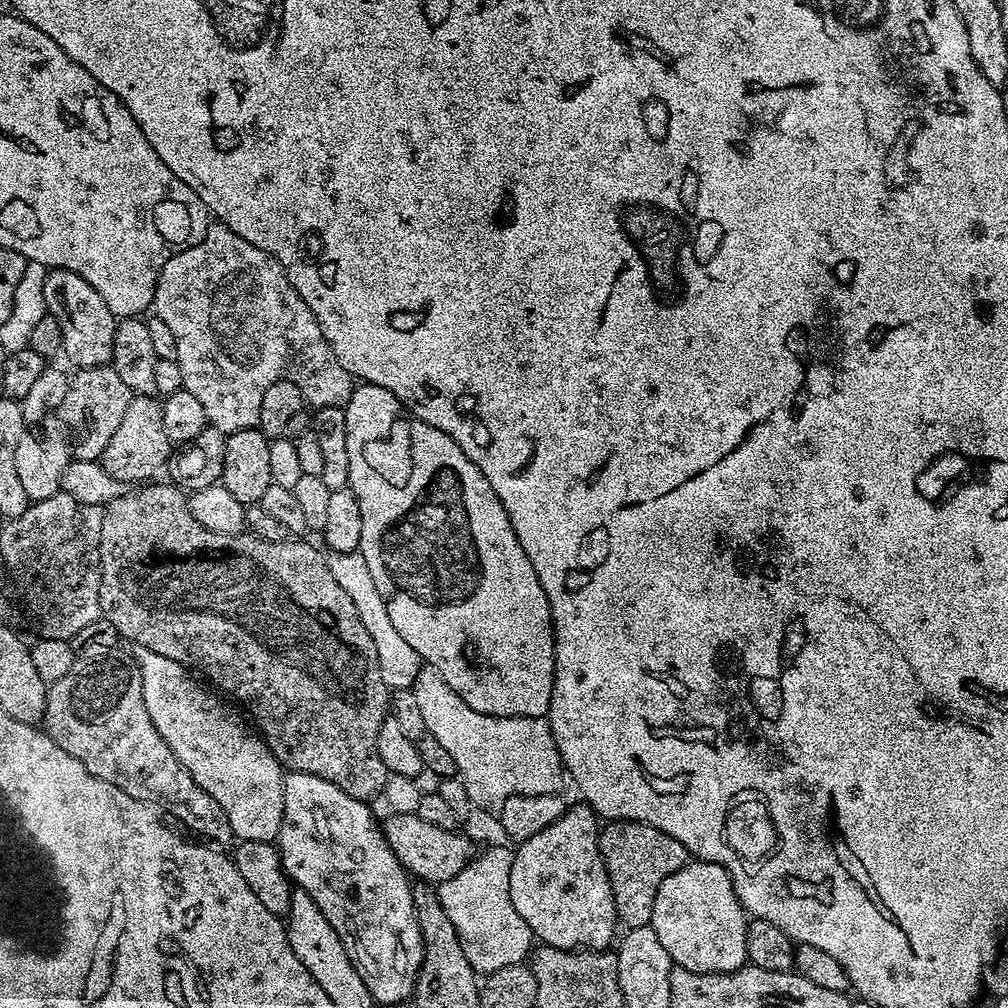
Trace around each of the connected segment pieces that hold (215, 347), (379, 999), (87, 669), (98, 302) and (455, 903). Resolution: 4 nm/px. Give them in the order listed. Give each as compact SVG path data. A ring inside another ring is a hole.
M216 222L194 246L176 252L162 266L152 299L155 319L166 322L178 346L177 362L182 366L183 391L194 394L206 409L209 425L225 434L255 428L260 422L262 394L274 382L289 380L302 390L305 405L313 409L343 406L348 403L354 377L342 370L334 358L318 318L294 290L282 266L266 250L238 238L234 230Z
M288 772L284 777L284 813L282 814L282 826L278 837L278 851L280 854L280 864L284 872L288 875L289 881L298 886L299 891L310 894L314 902L318 902L318 910L330 918L330 926L338 930L338 938L342 938L342 946L346 946L346 954L354 962L362 982L366 982L366 990L370 990L372 999L377 1005L400 1004L404 999L411 997L416 990L416 979L420 976L420 967L424 957L424 947L422 946L422 934L418 930L418 922L414 914L414 898L412 897L413 881L410 879L403 866L398 862L394 850L384 837L384 830L381 821L376 821L376 816L371 812L369 805L358 798L350 798L346 790L334 786L334 782L326 782L326 778L318 778L314 774L302 774L301 772Z
M109 654L85 660L77 658L70 674L66 674L66 678L58 678L58 682L54 682L48 689L48 701L42 721L43 731L58 746L62 746L62 750L66 750L70 758L78 758L78 762L82 762L82 766L86 766L90 774L118 786L118 790L126 790L130 798L147 800L149 805L159 806L161 809L168 808L170 815L177 816L190 831L200 835L197 837L221 849L231 849L234 844L232 827L222 806L218 806L218 802L214 802L210 794L200 789L198 782L194 782L182 762L178 762L174 750L166 746L162 734L158 734L154 722L150 722L150 714L144 705L142 674L139 668L127 655L120 655Z
M65 268L51 269L44 278L44 301L48 307L47 315L53 316L58 326L62 326L63 359L76 364L72 366L77 369L111 365L118 317L106 302L102 302L102 294L98 294L86 278Z
M488 848L477 855L454 878L438 886L442 910L454 922L464 941L466 958L477 974L502 970L502 966L523 964L534 948L530 926L522 922L522 914L510 902L510 866L514 852L508 848Z

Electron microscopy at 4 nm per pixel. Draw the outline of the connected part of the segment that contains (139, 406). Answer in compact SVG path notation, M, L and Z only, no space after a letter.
M133 395L130 406L126 406L126 414L122 422L110 438L106 450L102 450L99 461L110 474L110 478L118 478L126 486L140 486L165 471L168 457L172 455L174 445L166 438L166 429L162 423L162 403L155 395Z

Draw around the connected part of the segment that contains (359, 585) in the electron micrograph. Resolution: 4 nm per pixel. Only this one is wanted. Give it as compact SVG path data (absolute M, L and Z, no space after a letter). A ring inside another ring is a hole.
M332 552L327 555L327 562L334 580L346 591L355 610L360 616L366 632L370 634L374 642L375 652L378 654L379 670L382 680L386 682L391 691L411 688L421 669L424 667L423 660L416 650L395 630L390 616L386 613L385 603L382 596L378 594L378 588L374 578L370 578L370 570L367 569L365 559L355 552Z

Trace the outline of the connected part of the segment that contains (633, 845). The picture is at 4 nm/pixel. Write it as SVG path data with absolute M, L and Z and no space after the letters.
M633 820L605 823L600 829L600 853L614 890L616 919L628 930L651 925L658 886L662 886L662 881L670 878L674 870L682 870L682 866L690 860L690 853L682 842L678 842L678 838L670 838L670 834L654 826Z

